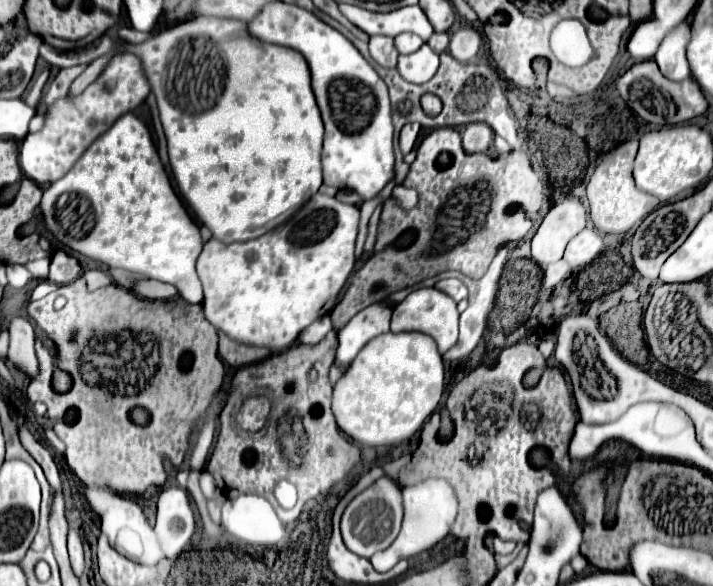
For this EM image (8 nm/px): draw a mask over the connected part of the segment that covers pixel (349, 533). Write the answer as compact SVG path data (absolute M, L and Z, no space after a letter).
M382 476L362 494L358 494L342 514L342 538L344 544L358 556L370 558L372 554L386 550L398 536L402 522L402 496L400 484Z

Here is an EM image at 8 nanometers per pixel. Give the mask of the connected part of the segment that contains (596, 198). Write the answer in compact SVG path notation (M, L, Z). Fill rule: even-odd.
M638 140L624 142L622 146L608 152L602 162L596 166L590 182L588 182L588 200L590 200L590 216L594 226L602 234L626 234L632 226L638 226L650 212L654 212L660 204L652 194L640 192L634 186L632 178L632 162L638 152Z

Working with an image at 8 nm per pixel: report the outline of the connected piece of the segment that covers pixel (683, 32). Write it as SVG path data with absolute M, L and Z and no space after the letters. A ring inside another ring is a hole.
M682 22L678 28L674 28L660 44L654 60L660 66L662 74L674 82L682 82L686 78L692 78L688 60L686 60L686 44L690 40L690 26L688 22Z

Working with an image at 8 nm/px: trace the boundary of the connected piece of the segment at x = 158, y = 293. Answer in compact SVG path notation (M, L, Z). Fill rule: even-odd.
M142 280L134 292L150 300L174 300L178 296L178 290L172 284L162 284L158 280Z

